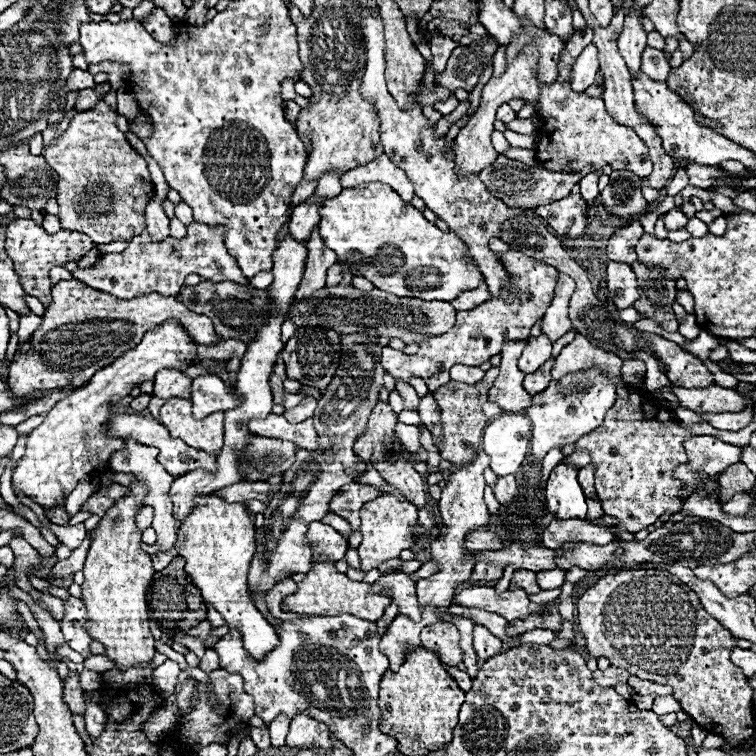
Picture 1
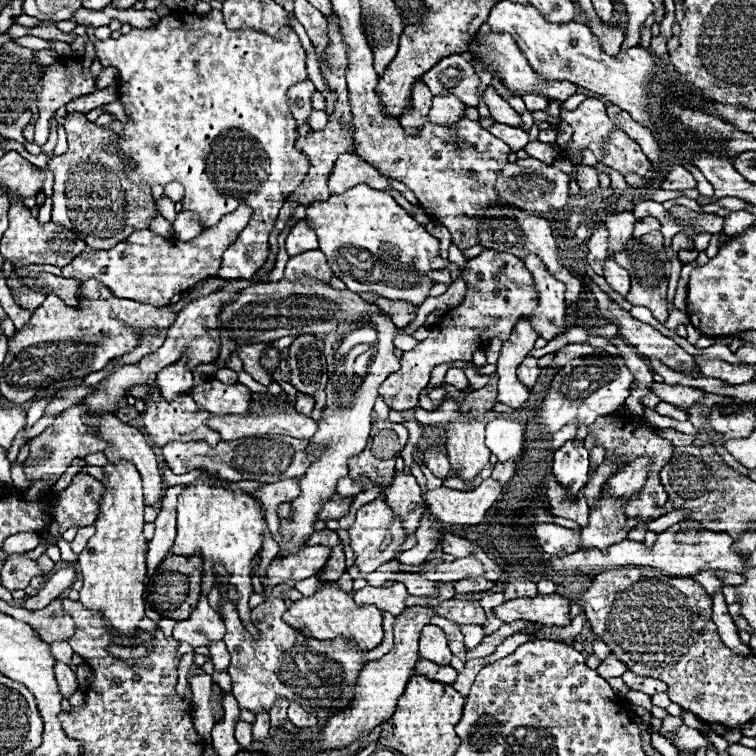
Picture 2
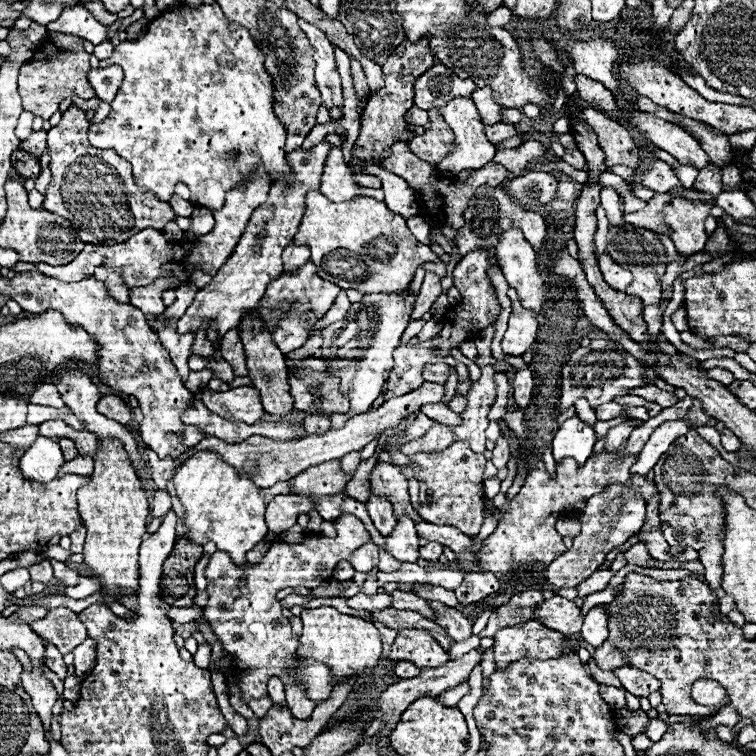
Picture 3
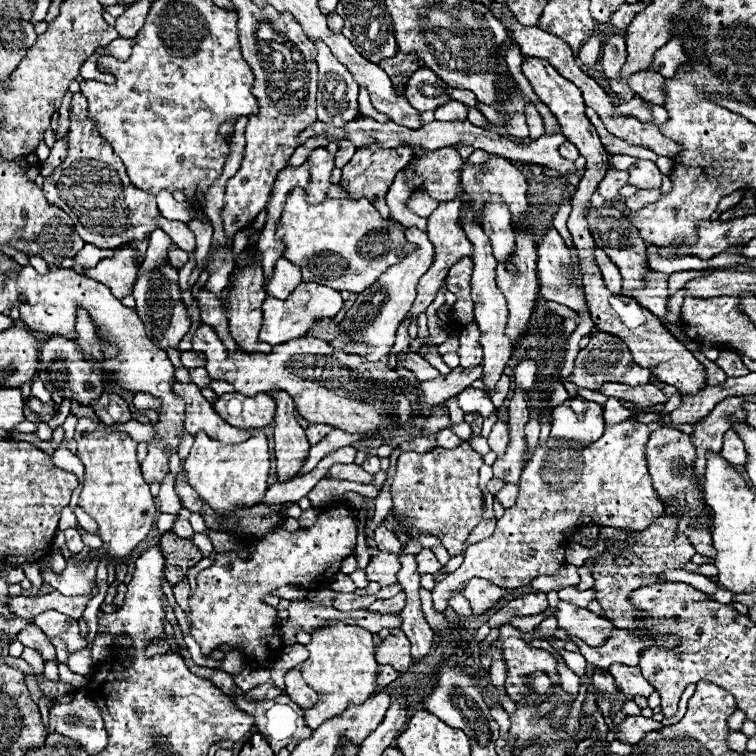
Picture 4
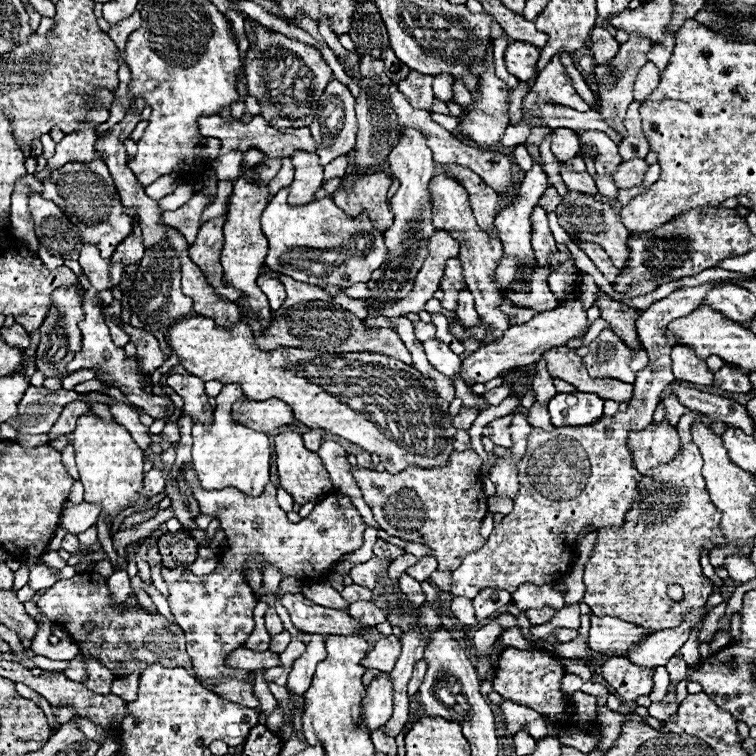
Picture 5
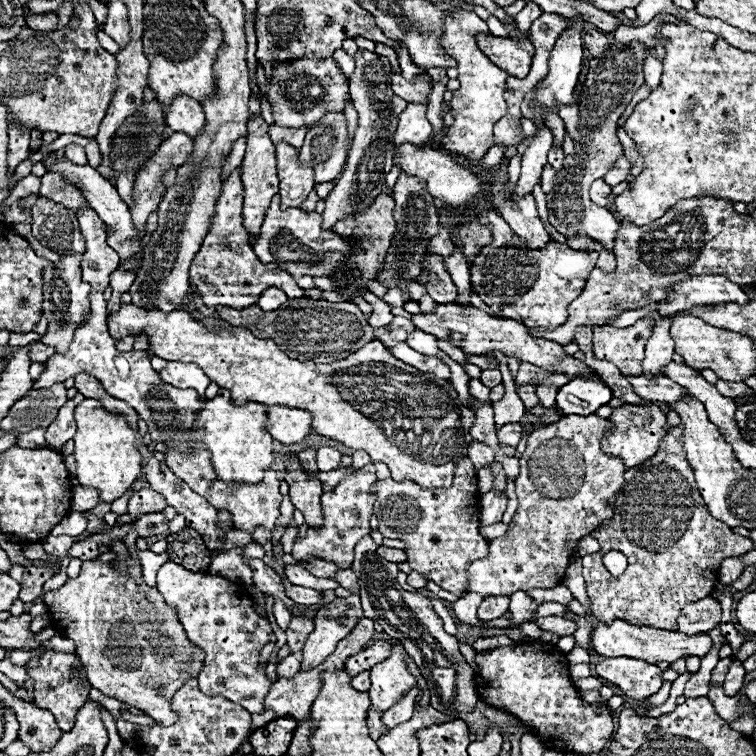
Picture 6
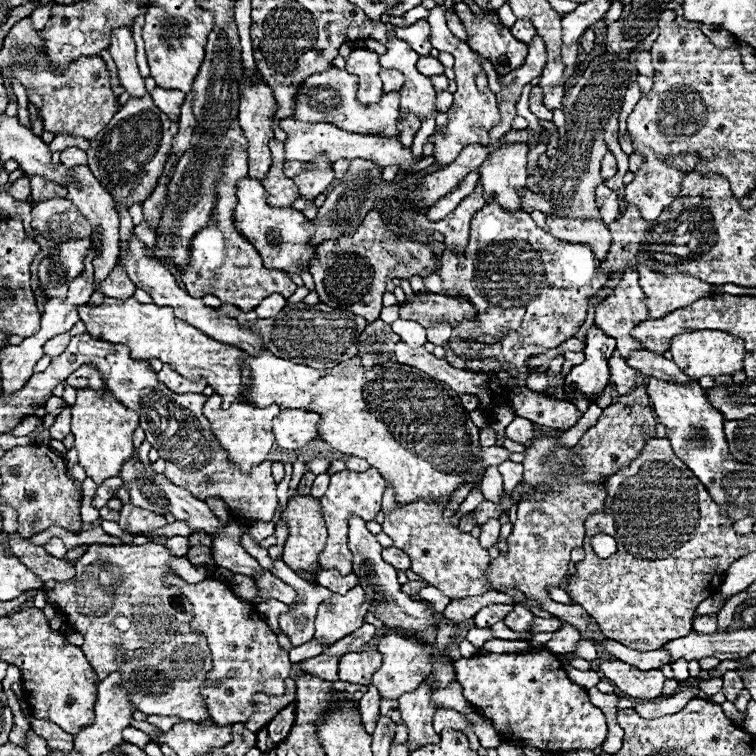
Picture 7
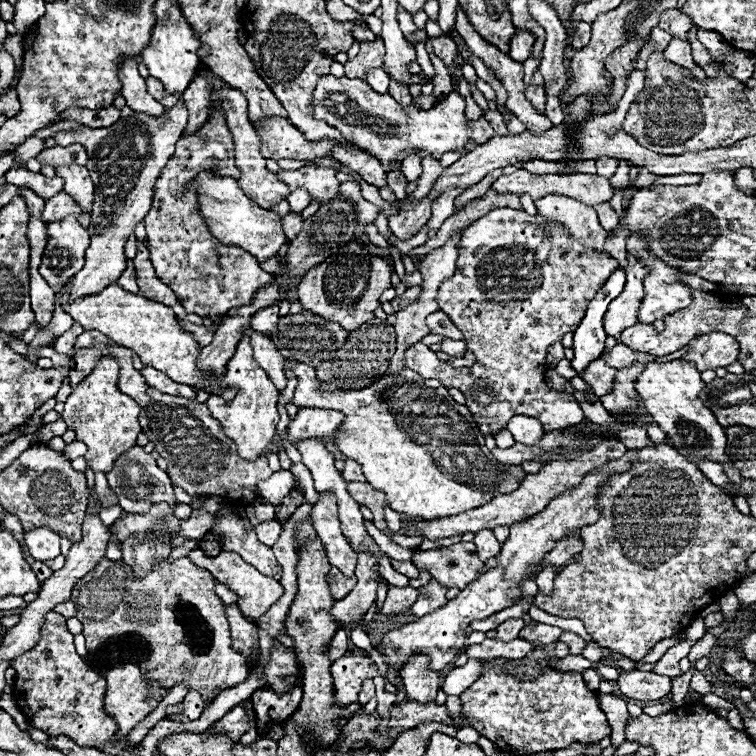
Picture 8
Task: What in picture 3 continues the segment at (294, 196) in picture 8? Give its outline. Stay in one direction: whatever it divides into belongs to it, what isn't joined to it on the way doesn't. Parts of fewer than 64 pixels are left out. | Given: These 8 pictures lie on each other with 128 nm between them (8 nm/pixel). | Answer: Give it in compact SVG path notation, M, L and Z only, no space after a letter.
M300 20L302 30L306 32L312 48L314 48L314 60L316 60L316 86L322 94L322 106L324 108L342 108L344 106L344 96L342 96L342 82L340 74L336 70L336 60L334 60L334 50L332 44L326 42L326 36L308 22Z

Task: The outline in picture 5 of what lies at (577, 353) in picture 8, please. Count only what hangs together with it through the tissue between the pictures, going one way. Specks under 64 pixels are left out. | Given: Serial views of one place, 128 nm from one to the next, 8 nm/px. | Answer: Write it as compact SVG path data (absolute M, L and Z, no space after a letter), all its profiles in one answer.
M558 392L548 402L548 410L550 410L554 426L584 426L584 424L596 422L602 416L604 400L598 394L574 392L574 396L578 398L576 406L566 404L564 392Z

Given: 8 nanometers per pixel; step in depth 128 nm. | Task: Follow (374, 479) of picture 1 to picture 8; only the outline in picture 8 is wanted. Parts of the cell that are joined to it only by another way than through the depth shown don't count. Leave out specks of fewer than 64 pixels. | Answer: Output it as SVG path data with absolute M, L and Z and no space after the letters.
M474 542L454 544L444 550L426 550L414 552L412 562L420 570L428 570L442 586L456 586L464 590L470 582L478 578L478 572L484 568L484 562L476 554Z

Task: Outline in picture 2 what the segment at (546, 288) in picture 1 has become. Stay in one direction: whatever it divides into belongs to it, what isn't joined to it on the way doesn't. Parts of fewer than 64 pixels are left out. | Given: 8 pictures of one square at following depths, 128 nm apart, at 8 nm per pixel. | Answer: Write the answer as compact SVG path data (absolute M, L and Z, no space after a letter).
M484 250L468 260L462 270L462 278L468 286L464 302L448 310L424 342L420 342L414 350L404 352L400 358L400 370L390 374L390 378L380 386L378 392L392 410L408 410L416 406L418 392L426 388L432 368L458 360L470 362L476 348L482 348L492 338L506 340L518 318L530 318L536 304L532 276L514 254Z

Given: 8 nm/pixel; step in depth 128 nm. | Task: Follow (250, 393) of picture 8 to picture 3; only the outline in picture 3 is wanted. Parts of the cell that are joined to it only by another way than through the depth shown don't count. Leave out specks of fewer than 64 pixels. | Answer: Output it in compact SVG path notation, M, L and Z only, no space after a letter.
M198 450L178 468L174 486L186 508L186 538L198 544L204 544L204 538L210 538L218 544L218 550L230 554L234 564L246 564L246 552L262 542L268 532L264 522L264 496L252 482L252 476L228 466L212 450Z

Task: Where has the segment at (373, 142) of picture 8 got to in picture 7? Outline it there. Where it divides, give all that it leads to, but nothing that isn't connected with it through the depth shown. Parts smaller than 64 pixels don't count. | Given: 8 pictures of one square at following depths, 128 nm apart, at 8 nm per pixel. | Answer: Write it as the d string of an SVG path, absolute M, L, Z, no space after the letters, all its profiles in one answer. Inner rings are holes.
M438 6L438 8L432 8L430 16L426 18L430 22L430 28L432 28L432 46L440 52L448 52L454 56L454 80L458 84L458 90L454 92L454 102L450 106L450 110L446 112L448 114L448 124L444 128L444 132L440 132L438 128L434 130L434 134L428 138L432 144L434 144L434 158L436 162L440 164L450 164L454 162L454 158L462 152L462 148L466 148L468 144L490 144L490 130L494 126L498 126L500 122L500 114L498 114L498 106L496 106L496 96L488 90L486 94L480 94L476 90L476 82L474 82L474 76L478 72L482 72L480 68L480 62L478 62L478 54L472 52L464 42L460 42L446 26L446 8L444 6ZM328 68L322 74L312 74L306 78L296 96L296 112L292 118L302 122L330 122L346 132L364 134L364 136L382 136L398 138L398 116L400 116L400 94L384 94L378 104L362 104L358 98L358 78L346 70Z

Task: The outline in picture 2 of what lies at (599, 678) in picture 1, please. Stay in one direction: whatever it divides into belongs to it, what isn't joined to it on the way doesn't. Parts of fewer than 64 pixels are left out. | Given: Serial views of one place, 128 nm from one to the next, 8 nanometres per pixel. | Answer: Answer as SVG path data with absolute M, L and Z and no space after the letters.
M608 654L600 666L596 668L596 672L602 676L602 678L614 678L614 676L622 676L626 672L626 664L620 662L618 658L614 658L614 654Z

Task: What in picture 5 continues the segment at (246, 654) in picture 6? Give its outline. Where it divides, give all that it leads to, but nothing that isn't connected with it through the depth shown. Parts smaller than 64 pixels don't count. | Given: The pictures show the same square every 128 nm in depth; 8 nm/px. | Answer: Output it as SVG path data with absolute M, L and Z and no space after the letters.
M192 462L182 464L180 470L184 472L194 498L198 500L200 514L216 516L220 520L220 528L228 536L228 548L222 554L216 572L210 576L194 576L192 572L186 572L184 566L162 568L162 578L168 586L170 610L186 634L186 650L202 686L230 702L242 704L246 708L260 708L260 700L256 698L252 684L246 682L248 672L230 668L224 662L228 654L244 646L254 630L252 612L256 598L242 570L244 560L260 552L264 556L266 568L274 566L284 572L284 576L296 576L300 580L320 580L330 572L336 560L362 546L362 536L368 524L362 520L352 500L342 492L334 492L322 498L308 518L300 520L298 524L290 524L286 512L276 502L274 482L268 482L264 492L252 498L234 488L222 488L220 492L204 490L192 470Z

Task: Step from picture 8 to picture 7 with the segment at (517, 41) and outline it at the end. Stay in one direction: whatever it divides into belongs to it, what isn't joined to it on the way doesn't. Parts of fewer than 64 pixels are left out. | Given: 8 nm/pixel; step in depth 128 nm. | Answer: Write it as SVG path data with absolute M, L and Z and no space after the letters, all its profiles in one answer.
M516 20L516 24L510 28L510 32L518 42L524 42L524 44L528 44L536 36L534 26L530 26L530 22L526 22L526 20Z

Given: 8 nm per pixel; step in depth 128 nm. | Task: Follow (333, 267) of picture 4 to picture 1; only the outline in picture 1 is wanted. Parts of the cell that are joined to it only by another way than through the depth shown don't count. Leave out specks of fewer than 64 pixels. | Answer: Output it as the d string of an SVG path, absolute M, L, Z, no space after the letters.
M382 182L360 184L356 188L344 188L338 196L326 200L320 206L320 236L322 242L338 254L338 264L346 264L354 276L364 276L378 290L396 294L398 298L420 298L420 300L454 300L462 290L476 288L484 278L472 258L466 256L466 246L452 232L440 232L428 222L420 210L410 202L404 202L390 186Z

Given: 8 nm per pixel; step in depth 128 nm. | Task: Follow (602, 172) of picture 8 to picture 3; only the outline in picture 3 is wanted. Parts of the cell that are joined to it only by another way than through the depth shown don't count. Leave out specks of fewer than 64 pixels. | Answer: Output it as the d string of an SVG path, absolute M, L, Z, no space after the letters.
M652 160L652 168L642 172L642 186L654 190L654 192L668 192L674 186L680 186L680 180L674 176L672 168L662 160Z

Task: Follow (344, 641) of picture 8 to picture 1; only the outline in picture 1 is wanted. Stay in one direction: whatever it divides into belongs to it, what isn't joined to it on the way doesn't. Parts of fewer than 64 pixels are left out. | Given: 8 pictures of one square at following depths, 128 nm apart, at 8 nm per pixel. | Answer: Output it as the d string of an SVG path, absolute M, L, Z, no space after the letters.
M252 728L252 730L250 730L250 738L252 738L254 744L258 746L258 750L268 750L268 748L270 748L268 728Z

